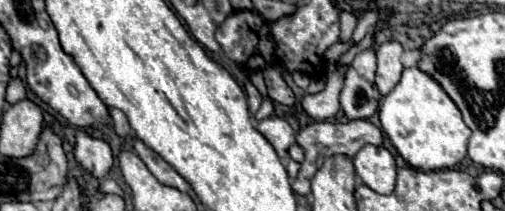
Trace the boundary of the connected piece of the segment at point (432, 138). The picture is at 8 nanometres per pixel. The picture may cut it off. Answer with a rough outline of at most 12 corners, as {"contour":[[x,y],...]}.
{"contour":[[420,69],[382,97],[382,131],[414,169],[452,169],[472,131]]}

